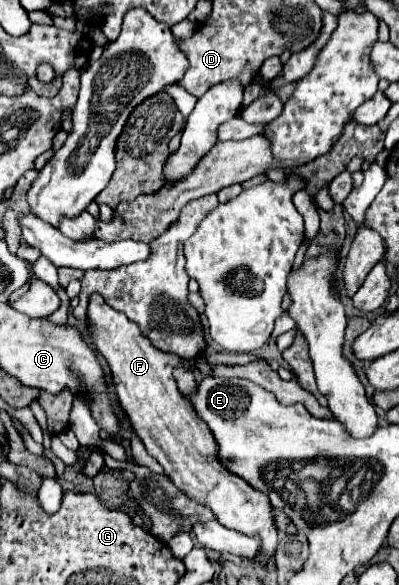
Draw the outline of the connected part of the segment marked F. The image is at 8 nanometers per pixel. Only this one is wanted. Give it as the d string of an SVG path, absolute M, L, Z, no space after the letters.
M91 294L89 298L85 330L95 348L107 360L119 404L127 412L147 452L163 466L165 474L183 494L187 494L187 498L211 508L223 526L261 538L261 550L251 560L253 564L273 564L279 544L273 506L267 494L259 494L217 460L219 446L215 446L209 426L199 418L191 402L179 394L171 374L179 362L187 360L157 350L147 338L143 338L143 332L135 326L135 322L131 322L123 312L107 306L99 294Z

